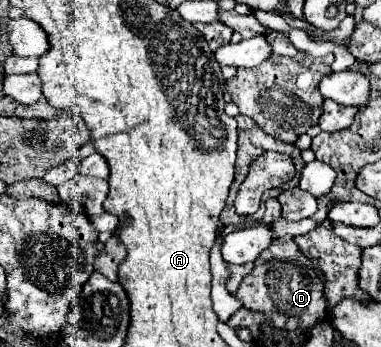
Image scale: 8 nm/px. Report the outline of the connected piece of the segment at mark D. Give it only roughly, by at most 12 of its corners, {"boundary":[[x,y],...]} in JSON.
{"boundary":[[274,240],[236,298],[278,328],[326,318],[322,272]]}

